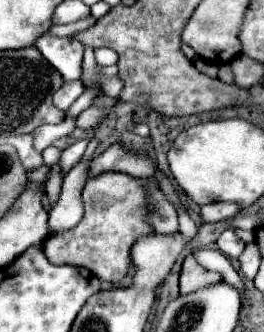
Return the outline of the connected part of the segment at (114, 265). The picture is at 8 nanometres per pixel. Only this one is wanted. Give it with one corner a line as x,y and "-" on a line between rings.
98,174
84,186
84,218
72,230
54,234
44,240
44,254
52,264
72,264
92,270
100,280
122,282
132,268
130,250
136,238
152,234
154,228
146,220
148,194
158,190
158,178
132,178
128,174

